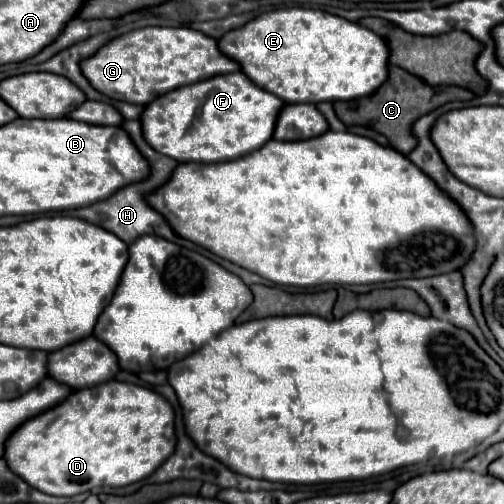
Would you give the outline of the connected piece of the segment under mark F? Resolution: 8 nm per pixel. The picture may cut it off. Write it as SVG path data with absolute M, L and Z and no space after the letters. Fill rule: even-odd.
M232 72L158 96L144 106L140 124L148 144L176 162L224 162L264 146L282 106L278 96L258 88L242 72Z

